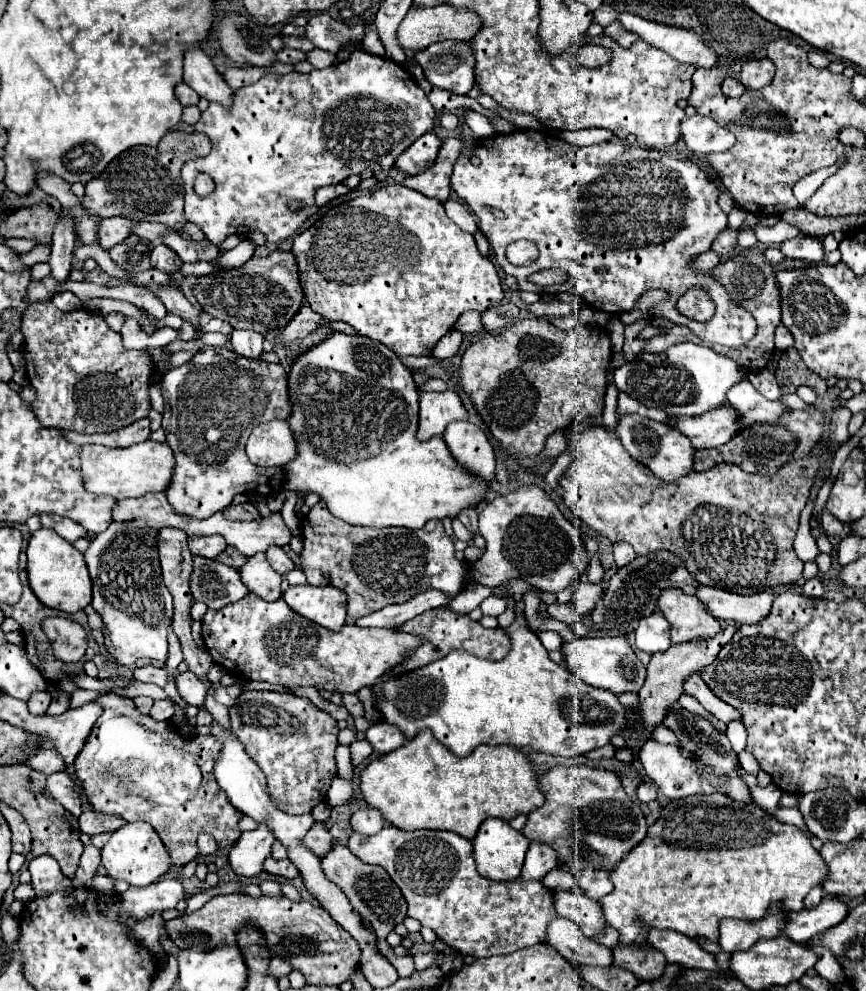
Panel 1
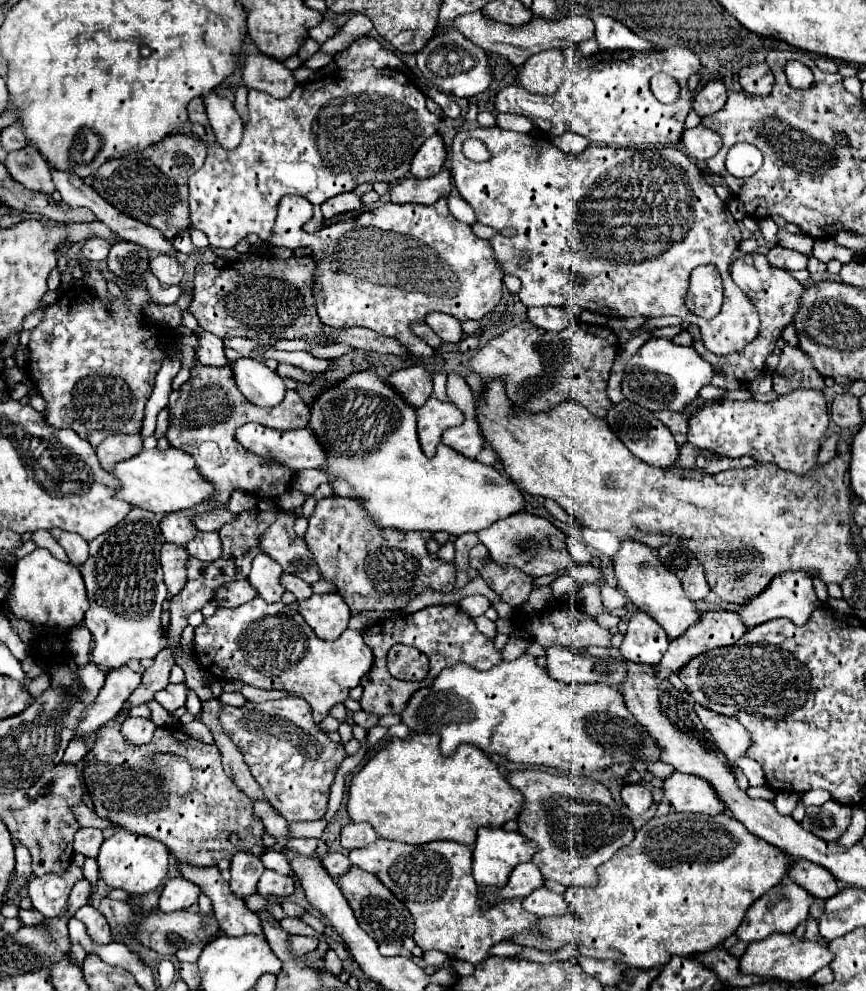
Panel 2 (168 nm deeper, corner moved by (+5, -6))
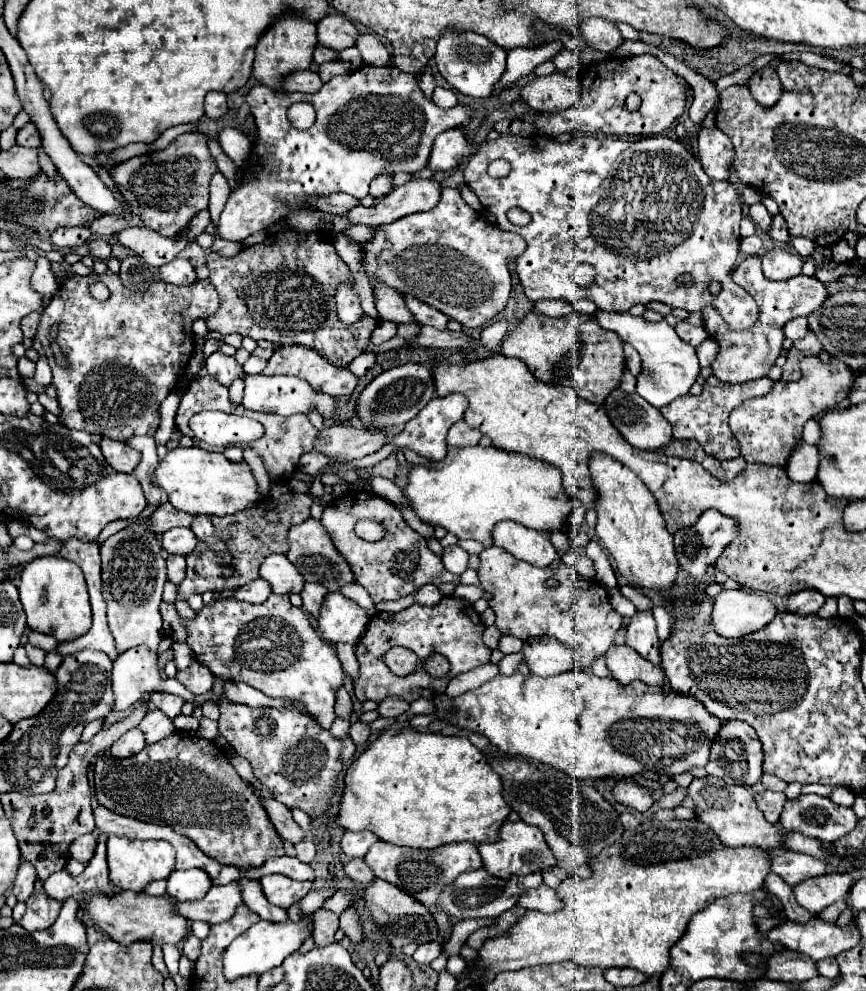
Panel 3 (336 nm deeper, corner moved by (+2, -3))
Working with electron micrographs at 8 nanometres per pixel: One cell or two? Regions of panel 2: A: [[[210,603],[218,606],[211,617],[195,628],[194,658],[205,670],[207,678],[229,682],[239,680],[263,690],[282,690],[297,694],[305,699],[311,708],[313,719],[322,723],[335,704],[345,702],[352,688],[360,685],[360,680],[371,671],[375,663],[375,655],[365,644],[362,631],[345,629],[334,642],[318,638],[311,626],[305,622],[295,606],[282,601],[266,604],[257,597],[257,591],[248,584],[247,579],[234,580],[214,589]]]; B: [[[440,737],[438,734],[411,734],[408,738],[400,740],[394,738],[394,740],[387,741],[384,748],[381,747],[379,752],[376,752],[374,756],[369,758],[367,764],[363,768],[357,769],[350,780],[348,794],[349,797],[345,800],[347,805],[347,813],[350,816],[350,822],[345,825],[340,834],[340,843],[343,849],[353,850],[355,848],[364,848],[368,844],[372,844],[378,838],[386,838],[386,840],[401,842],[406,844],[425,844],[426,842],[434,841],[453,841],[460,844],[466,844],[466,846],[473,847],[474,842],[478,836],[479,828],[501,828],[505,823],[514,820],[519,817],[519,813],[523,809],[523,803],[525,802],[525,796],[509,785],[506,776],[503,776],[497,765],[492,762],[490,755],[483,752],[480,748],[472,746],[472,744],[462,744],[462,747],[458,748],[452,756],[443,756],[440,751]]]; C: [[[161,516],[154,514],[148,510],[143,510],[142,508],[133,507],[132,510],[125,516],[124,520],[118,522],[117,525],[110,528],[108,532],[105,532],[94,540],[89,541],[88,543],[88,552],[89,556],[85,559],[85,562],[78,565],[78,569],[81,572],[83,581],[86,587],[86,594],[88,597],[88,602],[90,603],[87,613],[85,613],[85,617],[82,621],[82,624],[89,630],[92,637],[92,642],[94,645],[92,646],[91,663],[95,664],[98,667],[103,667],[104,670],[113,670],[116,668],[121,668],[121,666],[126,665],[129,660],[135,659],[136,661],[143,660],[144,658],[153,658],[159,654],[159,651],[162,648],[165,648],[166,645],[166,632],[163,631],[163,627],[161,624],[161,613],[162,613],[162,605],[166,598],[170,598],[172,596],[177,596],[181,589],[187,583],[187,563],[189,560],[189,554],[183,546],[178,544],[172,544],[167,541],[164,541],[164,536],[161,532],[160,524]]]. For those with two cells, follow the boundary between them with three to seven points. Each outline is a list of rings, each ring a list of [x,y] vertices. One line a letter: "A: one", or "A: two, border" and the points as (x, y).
A: two, border (256, 597), (232, 608), (218, 607)
B: two, border (350, 821), (366, 821), (377, 836)
C: two, border (163, 540), (159, 551), (159, 563), (163, 573), (163, 582), (169, 597)

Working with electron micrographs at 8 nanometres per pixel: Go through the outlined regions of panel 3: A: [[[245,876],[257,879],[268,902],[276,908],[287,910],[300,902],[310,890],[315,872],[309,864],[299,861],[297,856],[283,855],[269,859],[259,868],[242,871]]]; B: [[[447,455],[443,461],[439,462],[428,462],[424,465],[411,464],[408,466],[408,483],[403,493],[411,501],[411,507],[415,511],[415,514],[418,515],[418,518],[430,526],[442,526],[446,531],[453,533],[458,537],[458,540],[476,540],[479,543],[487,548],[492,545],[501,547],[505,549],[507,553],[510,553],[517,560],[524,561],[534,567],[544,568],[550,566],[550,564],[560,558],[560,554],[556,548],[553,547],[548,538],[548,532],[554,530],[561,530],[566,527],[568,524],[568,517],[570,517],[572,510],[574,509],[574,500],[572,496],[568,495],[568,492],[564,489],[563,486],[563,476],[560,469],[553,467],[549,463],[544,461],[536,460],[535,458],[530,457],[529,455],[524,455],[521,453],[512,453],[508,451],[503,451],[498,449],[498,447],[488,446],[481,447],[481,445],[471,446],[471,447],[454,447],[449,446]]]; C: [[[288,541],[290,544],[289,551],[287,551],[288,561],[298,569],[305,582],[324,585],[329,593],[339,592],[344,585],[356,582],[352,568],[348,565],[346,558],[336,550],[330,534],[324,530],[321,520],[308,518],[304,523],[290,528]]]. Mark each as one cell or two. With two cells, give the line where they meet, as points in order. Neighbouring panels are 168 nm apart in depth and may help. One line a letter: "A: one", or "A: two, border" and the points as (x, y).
A: two, border (258, 879), (264, 874), (278, 873), (290, 878), (309, 880), (311, 882)
B: two, border (547, 533), (543, 530), (527, 528), (512, 520), (501, 520), (491, 530), (493, 544)
C: one

